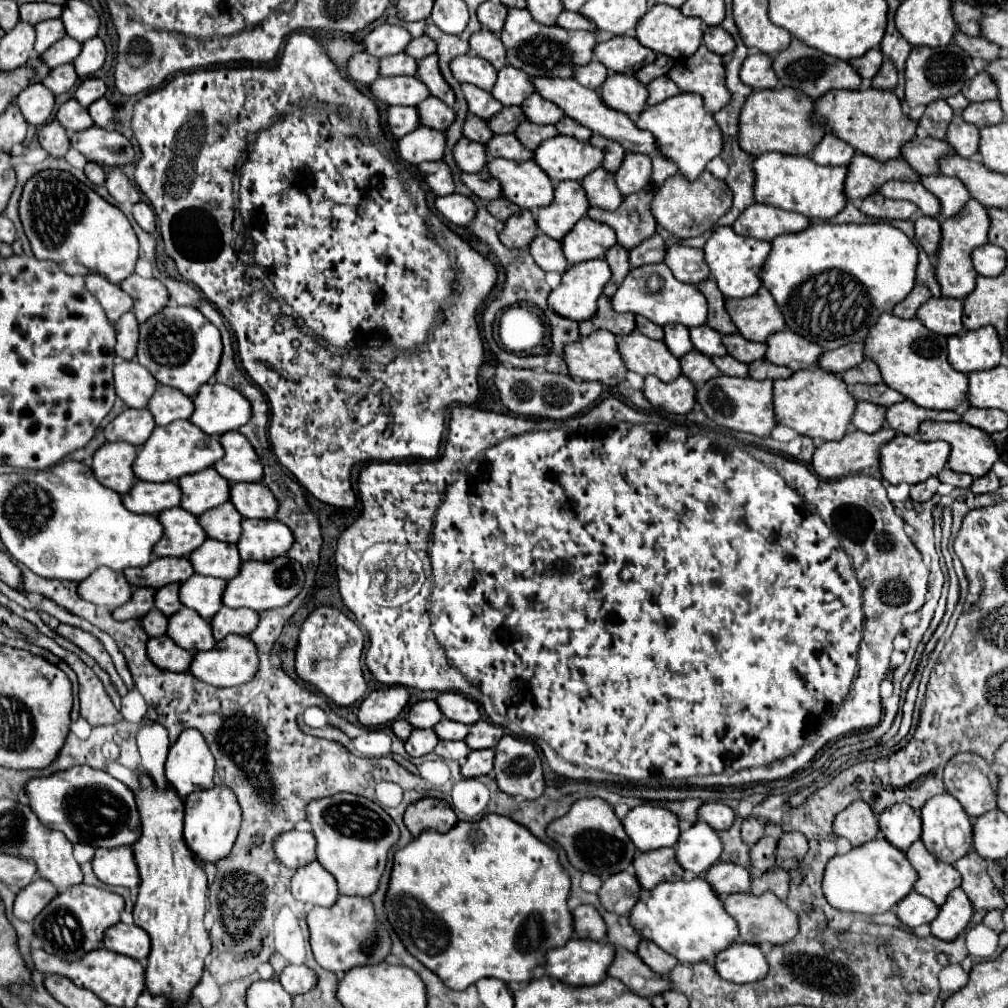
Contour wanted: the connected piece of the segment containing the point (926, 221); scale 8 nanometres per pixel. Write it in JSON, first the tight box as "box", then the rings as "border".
{"box":[915,215,941,261],"border":[[[925,215],[917,217],[915,219],[915,239],[925,249],[929,259],[935,261],[935,251],[939,247],[939,239],[941,239],[941,225],[939,225],[939,221],[933,219],[933,217],[925,217]]]}

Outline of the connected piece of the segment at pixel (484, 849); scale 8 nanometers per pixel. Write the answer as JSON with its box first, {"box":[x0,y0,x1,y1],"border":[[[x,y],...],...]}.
{"box":[385,815,573,991],"border":[[[483,815],[479,821],[459,821],[447,833],[423,831],[407,847],[399,849],[395,853],[395,865],[393,865],[393,873],[391,873],[391,883],[389,883],[389,891],[387,891],[387,897],[385,897],[385,909],[387,909],[389,923],[393,925],[395,933],[401,937],[401,941],[405,943],[407,951],[413,957],[417,957],[425,967],[435,971],[443,979],[443,983],[447,987],[451,987],[455,991],[463,991],[463,989],[467,989],[469,985],[477,983],[483,977],[495,977],[495,979],[501,979],[505,983],[513,983],[513,981],[527,983],[531,979],[531,975],[533,975],[533,969],[543,965],[547,951],[565,945],[573,935],[573,915],[571,915],[571,909],[567,907],[569,891],[571,891],[569,875],[563,869],[563,865],[559,863],[559,855],[551,845],[535,839],[529,829],[523,829],[523,825],[511,821],[509,817]]]}

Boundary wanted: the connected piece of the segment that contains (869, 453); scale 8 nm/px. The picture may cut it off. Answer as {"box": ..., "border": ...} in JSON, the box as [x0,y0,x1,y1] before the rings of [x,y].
{"box":[811,427,895,479],"border":[[[883,427],[877,433],[847,433],[841,441],[819,445],[813,453],[811,465],[823,479],[839,479],[867,467],[879,467],[879,447],[893,437],[895,431],[889,427]]]}

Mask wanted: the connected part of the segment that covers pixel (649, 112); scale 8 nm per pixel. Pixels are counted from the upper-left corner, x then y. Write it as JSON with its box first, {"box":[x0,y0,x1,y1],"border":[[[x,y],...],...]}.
{"box":[635,93,721,181],"border":[[[679,93],[659,105],[647,107],[635,125],[653,133],[659,155],[673,161],[679,173],[689,181],[695,181],[705,171],[705,165],[721,153],[719,127],[715,125],[713,115],[705,111],[703,99],[697,93]]]}

